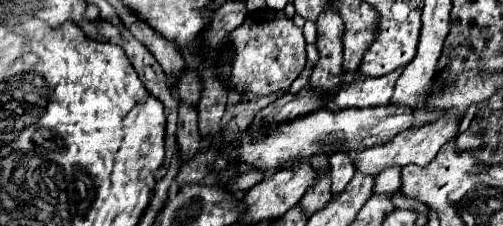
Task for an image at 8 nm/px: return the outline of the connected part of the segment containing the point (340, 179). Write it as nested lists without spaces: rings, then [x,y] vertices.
[[[333,153],[329,157],[329,163],[331,163],[331,195],[335,197],[343,193],[347,183],[353,179],[355,169],[347,153]]]

